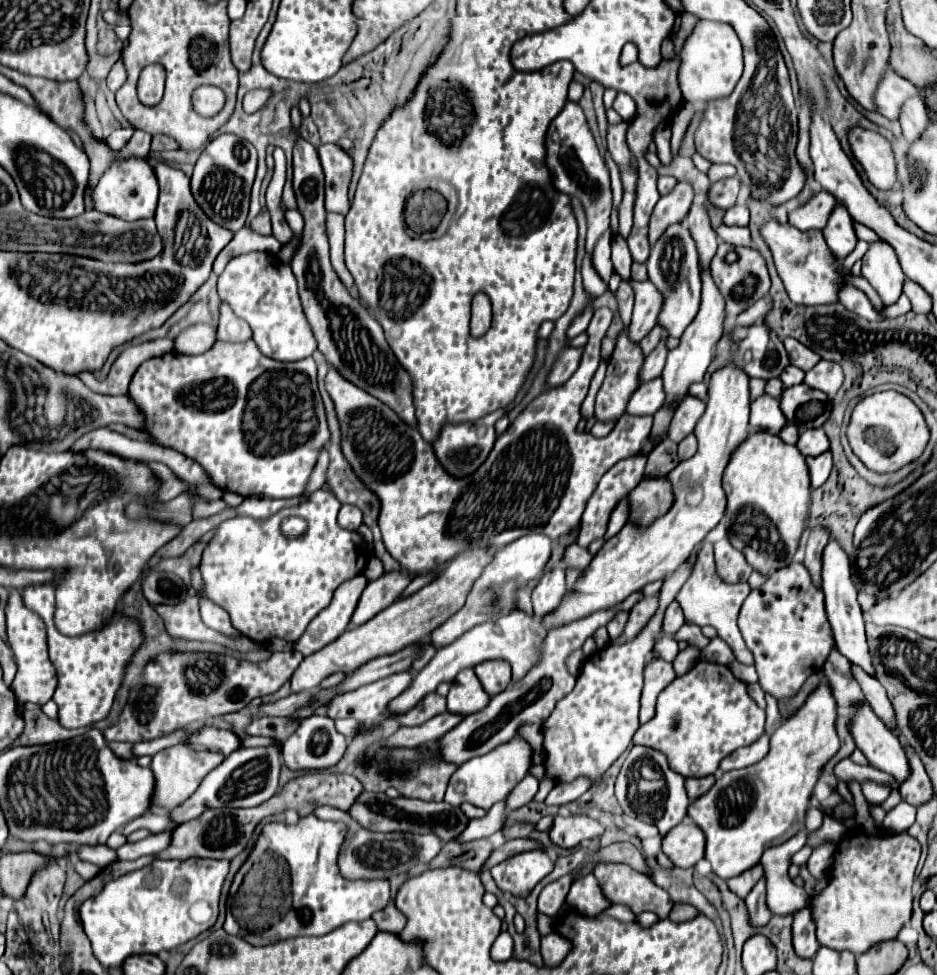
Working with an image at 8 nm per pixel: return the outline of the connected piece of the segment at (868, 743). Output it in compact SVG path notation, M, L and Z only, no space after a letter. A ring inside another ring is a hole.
M858 702L852 706L854 714L852 714L852 720L848 724L848 730L856 742L856 748L860 748L864 752L864 756L868 758L870 766L890 774L898 784L902 784L904 780L908 780L910 776L910 760L908 760L908 754L906 754L906 748L904 744L896 738L896 734L874 714L874 710L870 708L870 704L866 702Z

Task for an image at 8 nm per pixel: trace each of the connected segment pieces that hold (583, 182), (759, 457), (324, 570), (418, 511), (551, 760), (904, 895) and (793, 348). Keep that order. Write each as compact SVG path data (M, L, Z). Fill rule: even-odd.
M568 100L566 106L562 108L562 112L552 120L552 124L548 128L548 136L546 136L546 164L552 172L556 190L560 190L568 196L576 196L586 210L588 236L586 236L586 256L582 260L582 278L584 278L586 292L600 296L608 290L608 284L596 272L596 268L592 264L592 252L594 252L594 246L600 240L600 236L606 230L610 230L612 188L610 188L610 174L608 174L606 162L598 152L598 146L594 142L594 136L588 128L586 116L578 102Z
M764 430L748 434L748 438L732 452L724 470L724 492L728 498L724 512L728 538L744 552L754 570L770 574L792 562L810 500L808 466L800 450Z
M316 490L304 504L284 508L268 520L236 516L222 522L216 536L202 554L200 574L204 580L204 588L200 590L200 596L222 606L230 614L232 624L258 644L268 644L266 640L272 640L274 636L294 644L304 634L306 626L318 616L318 612L322 612L330 604L334 590L344 580L360 574L368 560L368 546L364 538L358 532L350 532L338 526L338 510L340 502L332 492ZM292 514L308 514L308 532L298 538L286 538L280 530L282 520L290 518Z
M598 308L594 312L586 330L590 334L590 340L584 346L584 356L578 370L570 376L568 382L564 382L564 386L556 386L534 398L526 406L526 410L510 424L510 430L496 438L496 444L484 464L474 474L464 478L450 476L436 460L434 448L430 444L424 444L420 432L404 424L384 402L360 390L356 384L350 384L336 368L328 370L326 390L336 404L342 428L344 456L352 464L354 472L360 472L360 478L370 484L370 488L380 496L382 512L378 526L382 530L382 540L386 550L394 560L400 562L402 568L406 568L410 574L428 572L450 562L456 554L468 548L502 548L504 544L510 544L512 540L532 532L542 532L556 544L580 526L584 508L602 474L610 470L618 460L638 454L644 444L642 440L650 436L652 426L652 416L624 416L622 422L618 422L618 430L612 430L604 438L576 432L576 426L580 422L580 406L588 394L590 378L598 368L600 344L610 322L612 312L608 308Z
M698 550L674 572L670 574L660 590L660 602L656 614L648 620L644 630L620 646L606 646L586 658L574 690L564 696L548 720L542 724L544 734L544 778L552 778L554 784L570 784L576 778L588 778L592 784L600 782L604 772L618 760L618 756L632 742L638 730L638 708L642 692L642 674L650 652L654 650L656 636L662 632L662 620L666 608L674 602L676 594L692 574Z
M860 826L850 828L836 844L834 862L828 870L826 888L810 900L818 942L834 950L850 950L854 954L860 954L866 952L872 944L896 938L898 930L912 916L912 882L918 858L920 858L920 842L908 832L868 834Z
M786 338L784 340L784 346L788 348L788 356L790 356L790 362L798 368L802 368L804 372L814 368L818 362L820 362L820 356L816 352L812 352L810 348L806 348L802 342L798 342L796 338Z

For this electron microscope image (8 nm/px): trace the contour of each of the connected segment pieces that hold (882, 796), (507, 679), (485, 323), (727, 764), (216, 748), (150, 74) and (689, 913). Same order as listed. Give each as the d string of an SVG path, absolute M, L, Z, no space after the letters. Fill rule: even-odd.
M864 780L862 782L862 792L864 792L866 800L870 800L872 804L880 804L880 802L884 802L888 798L890 784L874 782L874 780Z
M492 660L488 664L478 664L474 672L490 696L504 692L512 682L512 672L508 664L504 664L504 660Z
M478 292L472 300L472 324L470 324L472 336L482 336L490 328L490 318L492 318L490 298L484 292Z
M764 734L760 740L756 740L754 744L750 746L744 746L744 748L738 748L734 750L732 754L728 754L722 762L720 762L720 772L728 772L728 770L734 770L734 768L744 768L744 766L750 766L758 760L762 760L768 752L768 736Z
M198 728L190 736L192 748L208 750L208 752L220 752L224 756L230 756L232 752L242 748L240 736L236 736L230 730L216 730L216 728Z
M151 64L144 68L137 85L137 94L140 96L140 100L148 106L158 104L162 100L165 79L166 72L162 65Z
M675 904L673 907L673 913L678 914L678 918L676 918L676 914L674 914L674 919L669 918L670 920L678 920L673 922L684 922L684 920L690 920L692 916L696 916L698 914L698 910L694 908L694 906L684 906L684 904Z

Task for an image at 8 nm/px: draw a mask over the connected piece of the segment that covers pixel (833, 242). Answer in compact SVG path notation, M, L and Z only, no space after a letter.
M838 204L826 224L826 228L822 230L824 240L830 248L830 252L836 256L836 260L844 260L856 246L856 234L852 228L852 216L848 214L848 210Z

